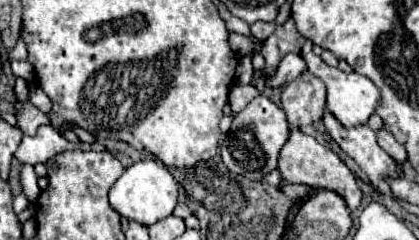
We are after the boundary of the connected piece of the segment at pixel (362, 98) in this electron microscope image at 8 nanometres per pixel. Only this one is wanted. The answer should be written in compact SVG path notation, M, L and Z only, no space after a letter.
M305 40L301 52L304 52L302 57L308 63L308 71L314 73L316 77L320 77L328 89L328 111L344 125L344 127L354 127L354 125L362 125L368 121L368 117L374 113L376 103L380 99L380 91L378 87L364 75L352 71L352 73L344 73L338 67L330 67L326 65L318 55L314 55L312 51L313 43L310 40Z

